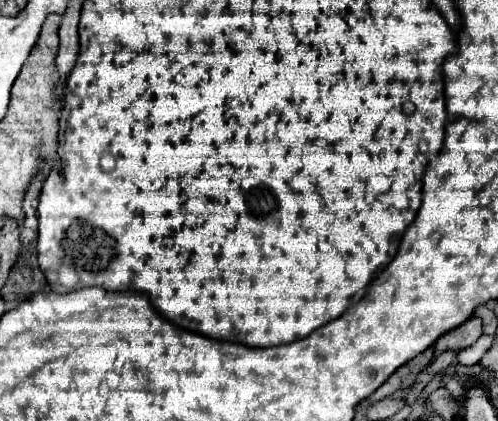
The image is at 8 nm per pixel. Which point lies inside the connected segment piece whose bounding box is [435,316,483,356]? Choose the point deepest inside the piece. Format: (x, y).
(462, 336)

